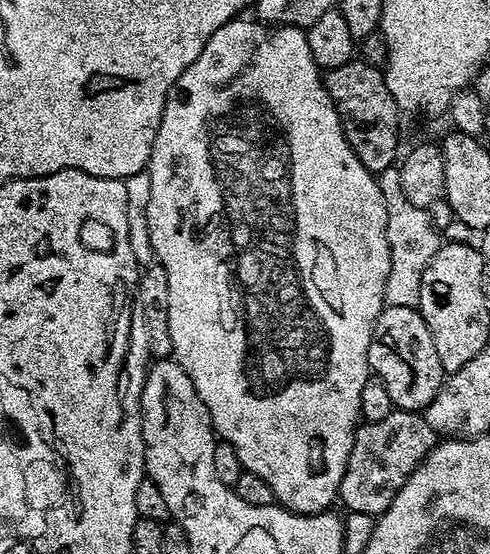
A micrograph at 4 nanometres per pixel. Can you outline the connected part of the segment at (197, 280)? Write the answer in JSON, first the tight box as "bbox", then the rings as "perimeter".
{"bbox":[146,19,391,513],"perimeter":[[[237,19],[218,27],[214,35],[206,43],[202,55],[186,67],[186,71],[179,77],[172,89],[168,93],[168,102],[164,105],[160,126],[156,128],[156,138],[152,144],[152,154],[148,160],[146,170],[150,179],[150,203],[148,204],[148,230],[150,231],[150,243],[156,252],[156,261],[166,271],[166,279],[170,279],[170,335],[172,336],[172,357],[190,375],[190,383],[194,383],[194,391],[198,391],[198,399],[206,403],[206,411],[210,411],[212,428],[219,440],[230,443],[238,451],[238,459],[242,463],[244,472],[258,475],[258,479],[264,480],[270,491],[274,491],[277,502],[283,508],[290,509],[294,513],[323,513],[333,508],[340,492],[342,475],[346,471],[346,463],[350,459],[350,451],[354,443],[354,435],[361,424],[360,396],[362,386],[366,384],[366,379],[370,376],[368,367],[368,352],[370,351],[370,339],[372,338],[372,328],[376,325],[376,320],[380,310],[385,308],[384,284],[391,267],[391,251],[387,241],[387,209],[383,202],[382,191],[379,189],[377,178],[369,173],[368,168],[356,158],[356,152],[349,145],[344,130],[340,124],[340,116],[336,114],[336,106],[332,104],[325,82],[322,80],[322,73],[314,63],[310,55],[310,47],[305,30],[300,27],[281,25],[273,27],[255,20]]]}

